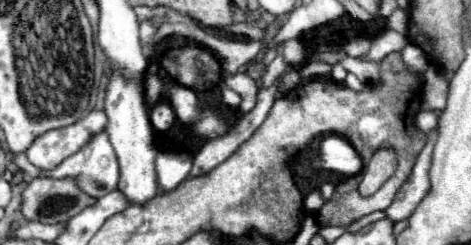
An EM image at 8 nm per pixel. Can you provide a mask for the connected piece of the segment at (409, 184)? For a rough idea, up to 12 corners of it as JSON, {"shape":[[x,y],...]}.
{"shape":[[438,130],[428,132],[410,178],[386,210],[394,222],[410,218],[430,190]]}

